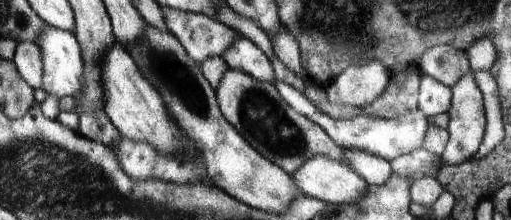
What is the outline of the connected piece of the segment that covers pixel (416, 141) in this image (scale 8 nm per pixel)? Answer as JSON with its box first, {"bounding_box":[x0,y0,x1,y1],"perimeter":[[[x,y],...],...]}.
{"bounding_box":[274,80,429,162],"perimeter":[[[276,80],[274,85],[276,89],[279,90],[280,97],[283,98],[288,105],[291,105],[292,109],[303,114],[303,116],[307,117],[310,121],[316,122],[316,125],[322,127],[322,129],[336,141],[336,144],[345,150],[362,150],[363,152],[391,162],[395,157],[420,149],[424,143],[427,129],[429,128],[426,116],[419,109],[406,112],[404,115],[395,118],[379,118],[378,116],[362,114],[354,119],[337,120],[320,111],[294,86],[285,84],[280,80]]]}

